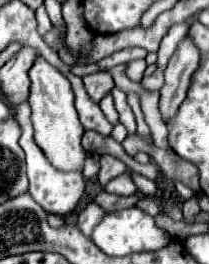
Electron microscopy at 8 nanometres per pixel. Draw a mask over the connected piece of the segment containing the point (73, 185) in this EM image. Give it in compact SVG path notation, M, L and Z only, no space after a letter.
M22 103L18 107L18 113L16 113L16 119L22 127L22 137L20 137L20 147L24 149L26 153L26 165L28 165L28 179L30 179L30 195L36 199L38 205L42 205L48 213L54 213L54 215L68 215L74 211L74 207L78 205L78 199L80 199L80 187L84 187L84 181L82 181L82 173L78 171L70 171L70 173L58 173L58 169L44 157L42 149L36 145L34 137L32 137L32 119L30 119L32 111L30 111L30 105L28 103Z

